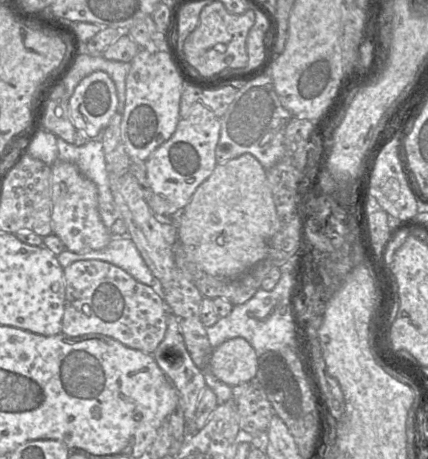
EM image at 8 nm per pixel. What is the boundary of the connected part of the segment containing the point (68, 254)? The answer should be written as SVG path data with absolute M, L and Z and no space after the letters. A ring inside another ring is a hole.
M113 238L107 247L86 253L65 250L57 255L57 260L63 268L81 260L100 260L113 264L163 297L161 282L152 274L130 238Z

